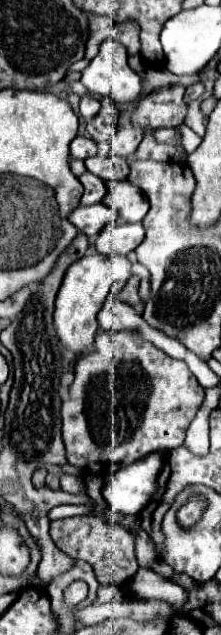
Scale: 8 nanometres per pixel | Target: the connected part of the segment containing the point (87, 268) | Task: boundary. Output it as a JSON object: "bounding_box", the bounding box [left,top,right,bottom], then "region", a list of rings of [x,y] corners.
{"bounding_box":[55,252,131,354],"region":[[[93,252],[91,256],[83,256],[67,268],[61,290],[55,302],[55,330],[61,344],[77,354],[85,354],[93,346],[93,338],[99,330],[97,314],[107,300],[111,286],[117,282],[127,282],[131,278],[131,262],[125,256],[105,256]]]}

